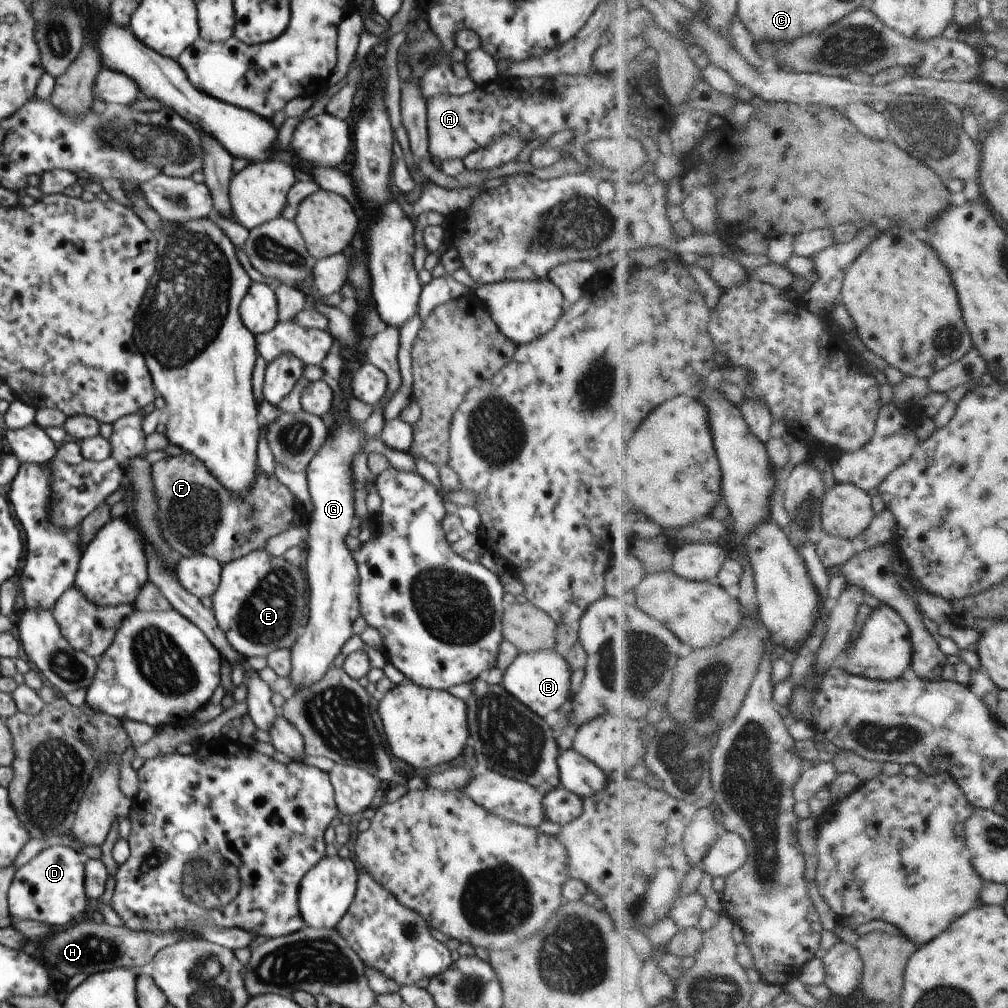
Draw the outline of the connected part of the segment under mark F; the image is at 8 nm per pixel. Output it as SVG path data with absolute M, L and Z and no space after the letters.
M184 453L179 456L168 456L168 458L151 464L151 473L153 476L153 485L155 493L157 494L158 503L158 518L161 526L161 531L166 542L171 546L173 550L177 550L183 557L189 557L192 555L206 555L216 559L221 564L232 562L239 559L249 552L264 549L264 544L272 538L272 536L278 536L281 532L286 532L290 528L295 526L295 520L300 519L296 514L296 497L290 492L287 486L284 486L276 476L268 476L260 467L256 469L255 479L253 482L253 488L246 491L243 495L236 498L236 495L230 496L230 492L224 488L224 485L206 468L204 462L199 458L196 458L193 454Z

